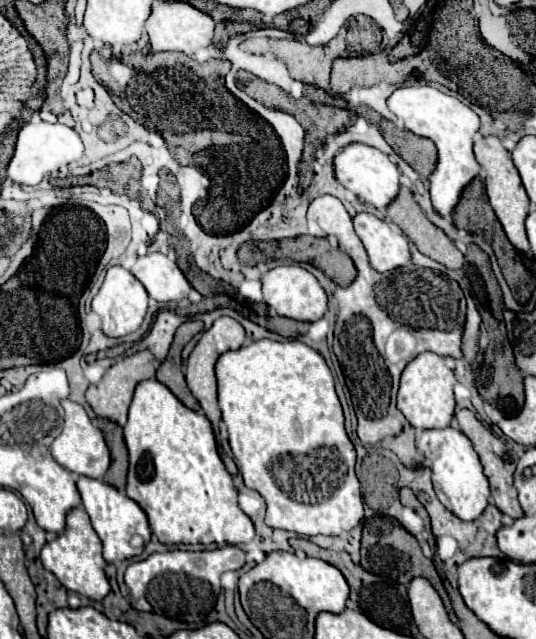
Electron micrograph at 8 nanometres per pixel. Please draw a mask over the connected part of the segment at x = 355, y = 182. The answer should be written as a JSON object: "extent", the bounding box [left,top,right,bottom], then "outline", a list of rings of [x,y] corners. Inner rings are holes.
{"extent":[335,144,401,210],"outline":[[[349,144],[349,146],[345,146],[335,156],[335,176],[361,202],[373,204],[379,210],[385,210],[399,194],[401,172],[399,172],[397,164],[393,164],[387,154],[383,154],[381,150],[377,150],[373,146],[365,146],[365,144]]]}

